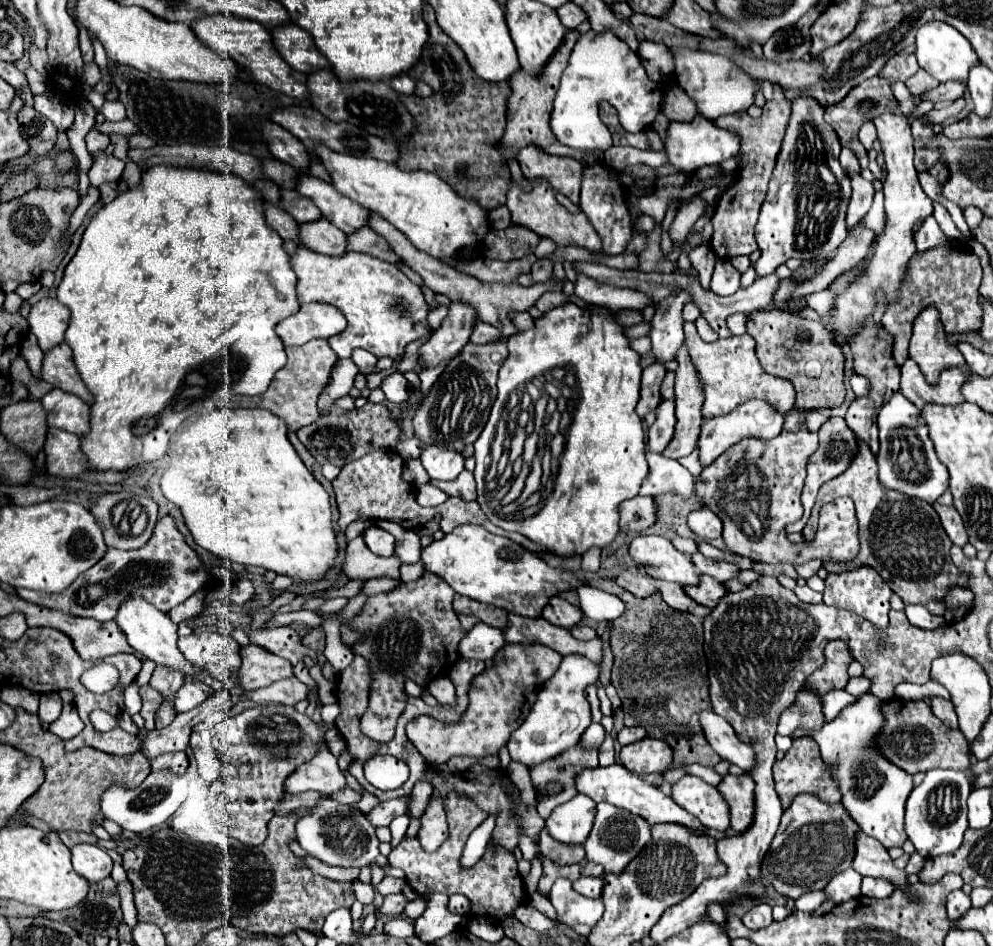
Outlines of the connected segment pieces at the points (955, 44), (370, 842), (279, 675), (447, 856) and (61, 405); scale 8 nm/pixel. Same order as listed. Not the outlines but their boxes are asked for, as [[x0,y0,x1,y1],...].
[[915,20,977,82],[297,796,379,868],[241,644,293,690],[387,796,527,918],[41,388,89,434]]

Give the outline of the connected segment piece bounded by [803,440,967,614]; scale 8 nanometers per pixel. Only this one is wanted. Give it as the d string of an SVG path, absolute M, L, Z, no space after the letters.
M861 440L859 444L861 448L855 460L851 462L851 466L839 478L833 478L831 482L823 484L823 490L819 490L811 518L803 528L805 542L813 542L815 538L819 508L837 496L849 496L855 502L855 510L857 510L861 550L857 558L853 558L851 562L829 560L823 562L823 568L827 572L843 572L843 570L857 568L859 564L873 566L875 570L879 570L881 578L891 586L891 590L903 598L905 604L921 604L931 614L945 614L943 610L945 606L941 600L947 588L951 584L965 584L967 576L961 570L957 570L955 564L951 562L949 556L951 540L947 538L935 508L919 498L903 496L899 492L883 488L877 478L875 454Z

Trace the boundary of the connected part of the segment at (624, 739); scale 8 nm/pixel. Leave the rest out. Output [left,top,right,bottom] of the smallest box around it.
[617,726,647,746]

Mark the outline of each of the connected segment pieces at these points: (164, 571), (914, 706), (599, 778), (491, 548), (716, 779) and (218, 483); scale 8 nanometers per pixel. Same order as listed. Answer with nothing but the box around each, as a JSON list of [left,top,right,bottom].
[[17,516,213,620],[877,698,969,774],[575,764,707,832],[421,524,581,618],[681,764,721,786],[161,410,337,584]]

